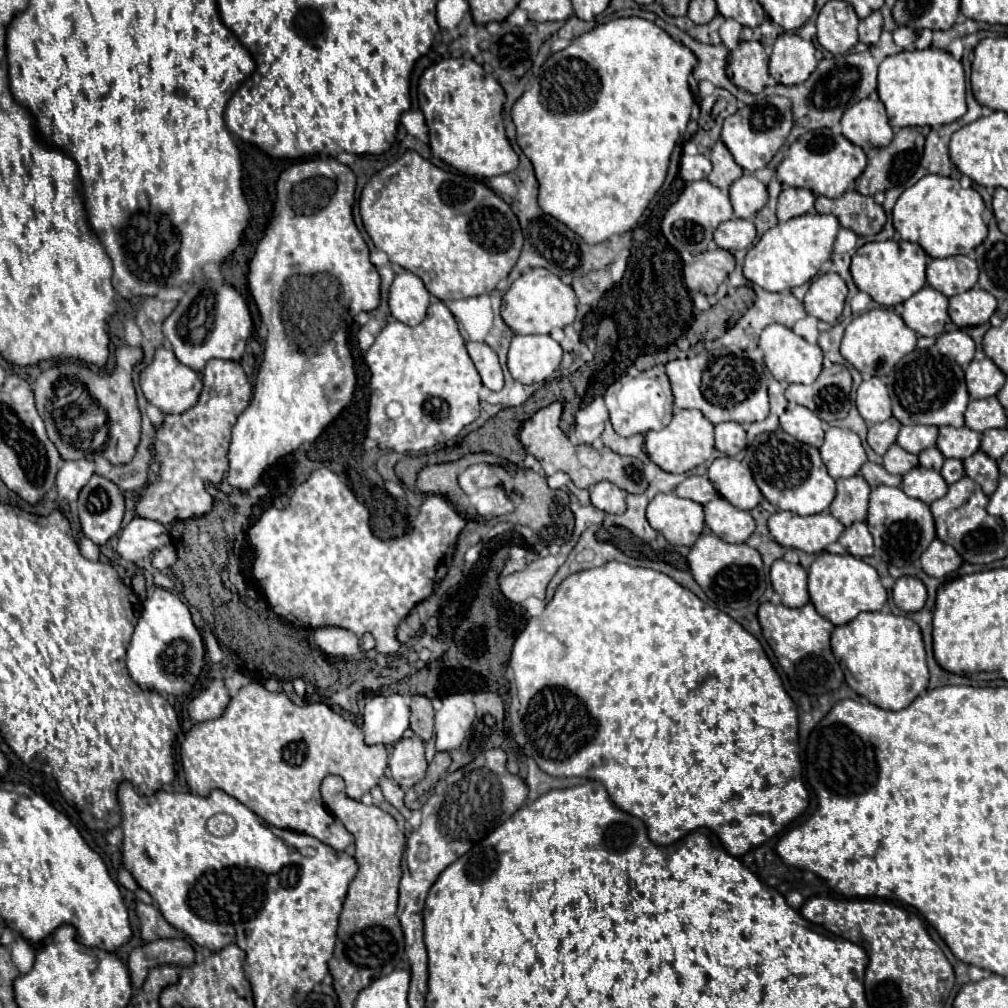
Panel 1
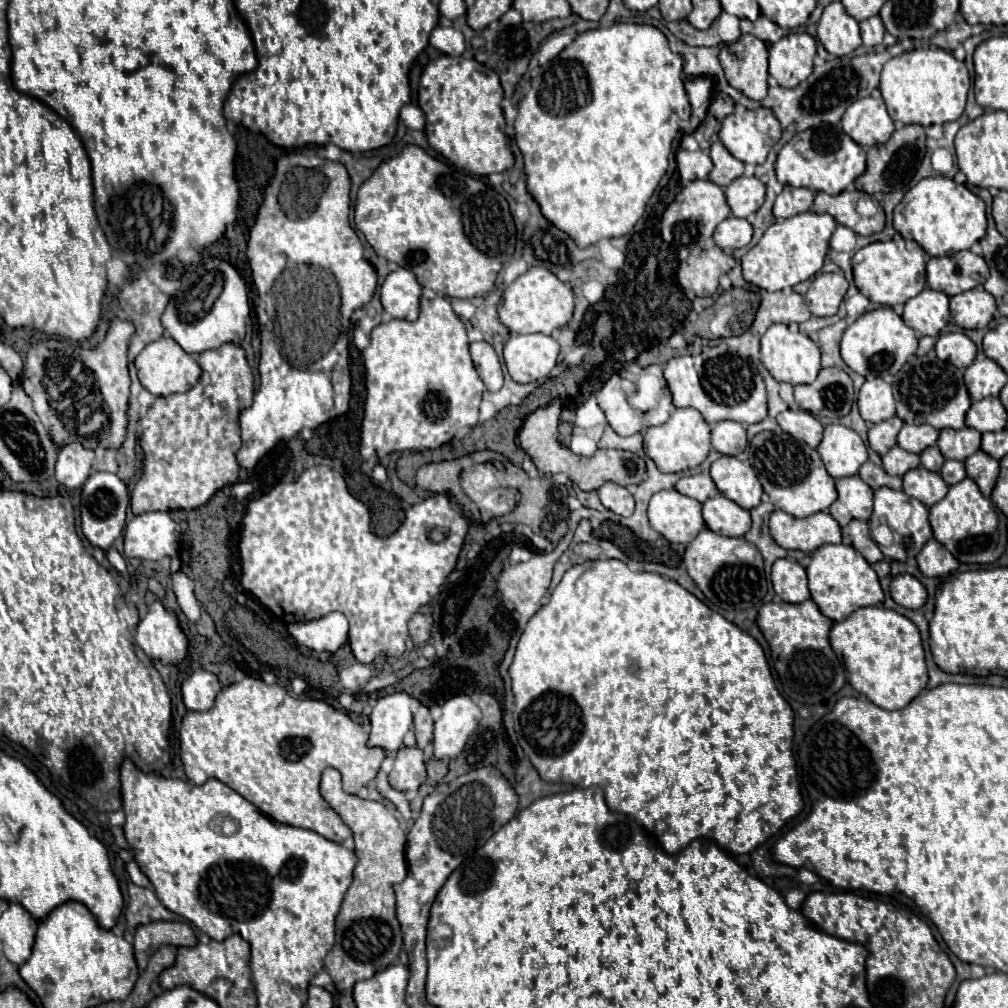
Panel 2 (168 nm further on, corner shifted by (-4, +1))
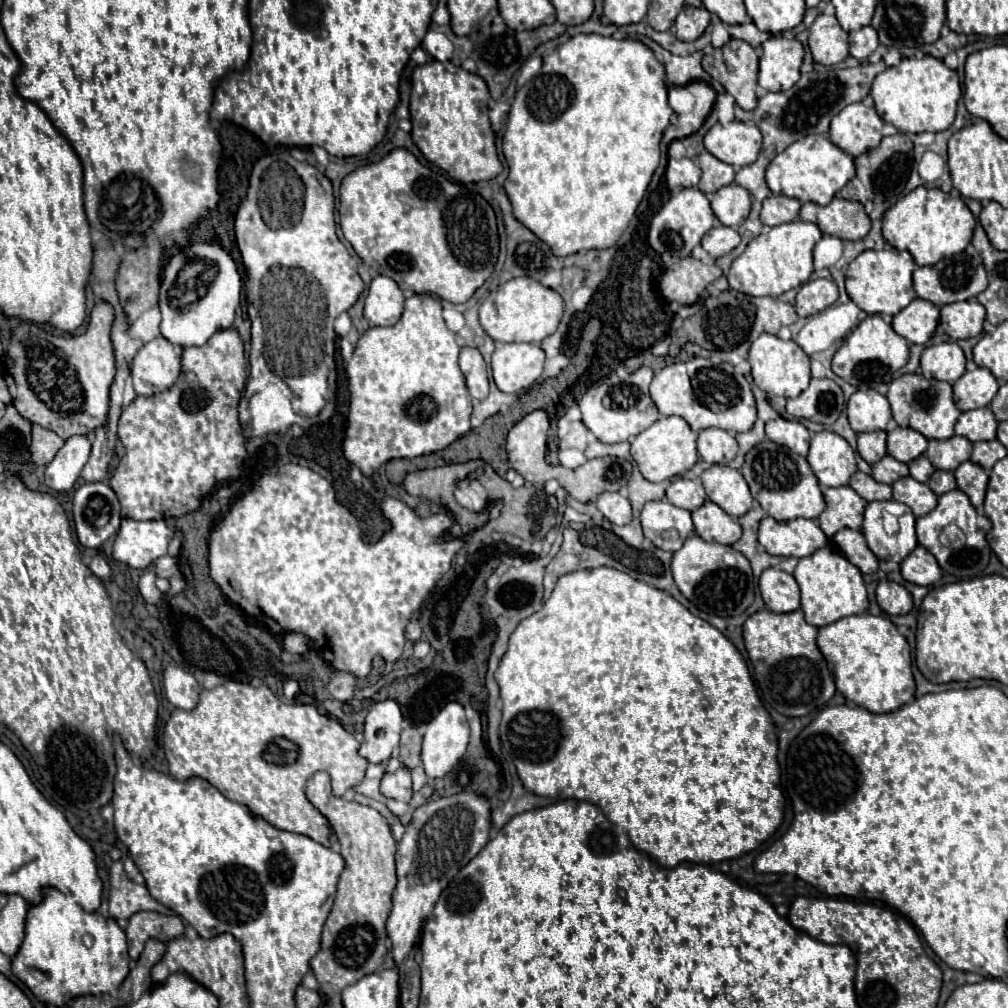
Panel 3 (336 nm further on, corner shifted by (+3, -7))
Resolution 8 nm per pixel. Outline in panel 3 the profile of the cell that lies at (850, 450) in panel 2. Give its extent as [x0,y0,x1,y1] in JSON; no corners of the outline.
[807,430,857,486]

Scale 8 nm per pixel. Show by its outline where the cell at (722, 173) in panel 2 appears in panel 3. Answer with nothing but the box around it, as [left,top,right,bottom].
[697,150,735,194]

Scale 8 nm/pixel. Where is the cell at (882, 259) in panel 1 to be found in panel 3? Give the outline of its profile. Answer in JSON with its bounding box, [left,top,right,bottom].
[845,248,917,316]

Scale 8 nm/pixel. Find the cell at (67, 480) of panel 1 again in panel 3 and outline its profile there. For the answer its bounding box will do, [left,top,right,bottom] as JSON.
[45,434,91,492]

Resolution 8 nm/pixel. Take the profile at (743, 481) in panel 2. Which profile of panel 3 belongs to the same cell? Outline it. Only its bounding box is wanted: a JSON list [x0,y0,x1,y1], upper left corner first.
[701,466,753,516]

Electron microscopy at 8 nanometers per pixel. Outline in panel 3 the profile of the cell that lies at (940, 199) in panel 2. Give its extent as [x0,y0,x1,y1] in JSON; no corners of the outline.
[883,186,975,266]

